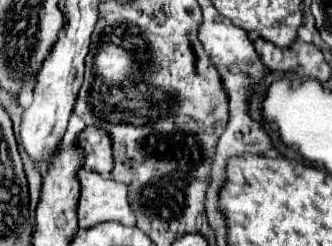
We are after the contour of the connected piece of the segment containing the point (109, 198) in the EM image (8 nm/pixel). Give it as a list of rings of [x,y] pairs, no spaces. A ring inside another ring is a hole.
[[[88,167],[78,171],[78,179],[82,185],[78,205],[78,223],[82,229],[106,221],[120,221],[122,225],[136,227],[134,211],[128,203],[128,187],[124,183],[106,179]]]

